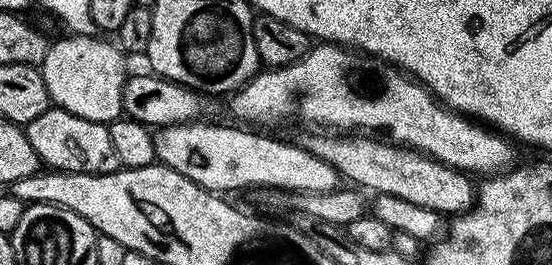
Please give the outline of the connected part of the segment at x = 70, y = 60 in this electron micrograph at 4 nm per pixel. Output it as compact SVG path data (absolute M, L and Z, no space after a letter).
M65 35L62 41L54 40L50 44L47 59L43 59L39 68L43 83L47 83L50 102L56 108L71 111L71 115L79 115L79 119L91 119L95 123L108 125L122 116L125 107L125 60L126 54L112 40L97 35Z

